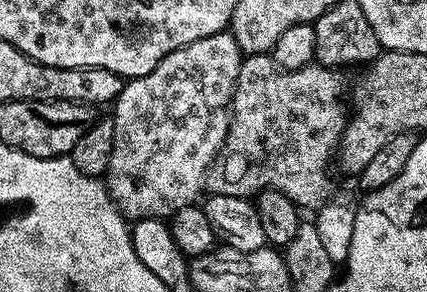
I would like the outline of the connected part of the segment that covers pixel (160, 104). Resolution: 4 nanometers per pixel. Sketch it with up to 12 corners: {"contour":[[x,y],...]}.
{"contour":[[168,53],[112,104],[104,182],[127,220],[199,202],[244,53]]}

